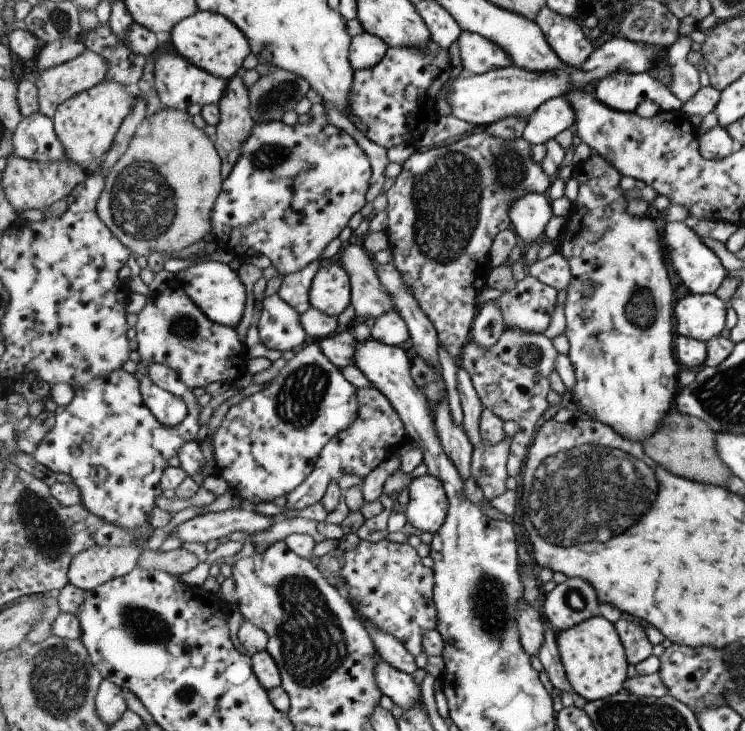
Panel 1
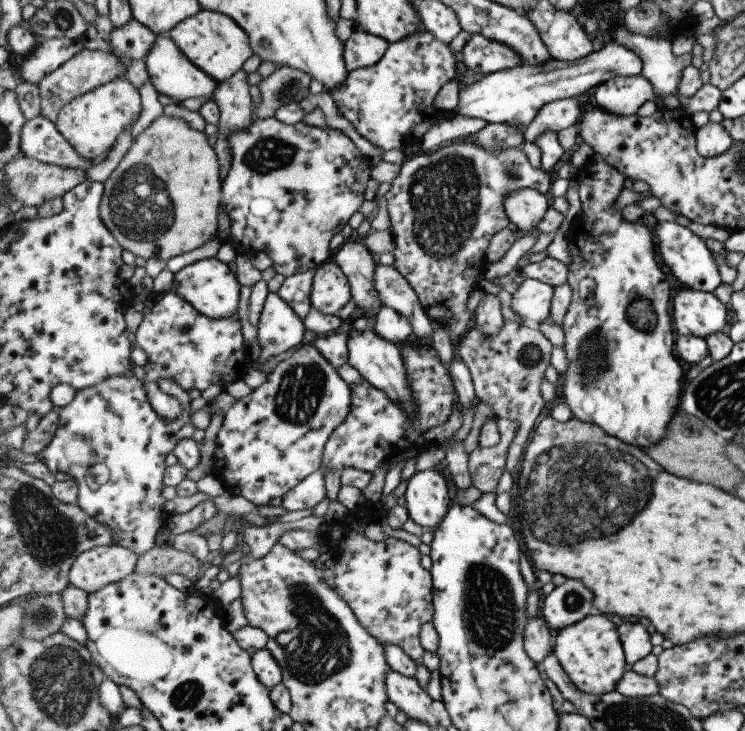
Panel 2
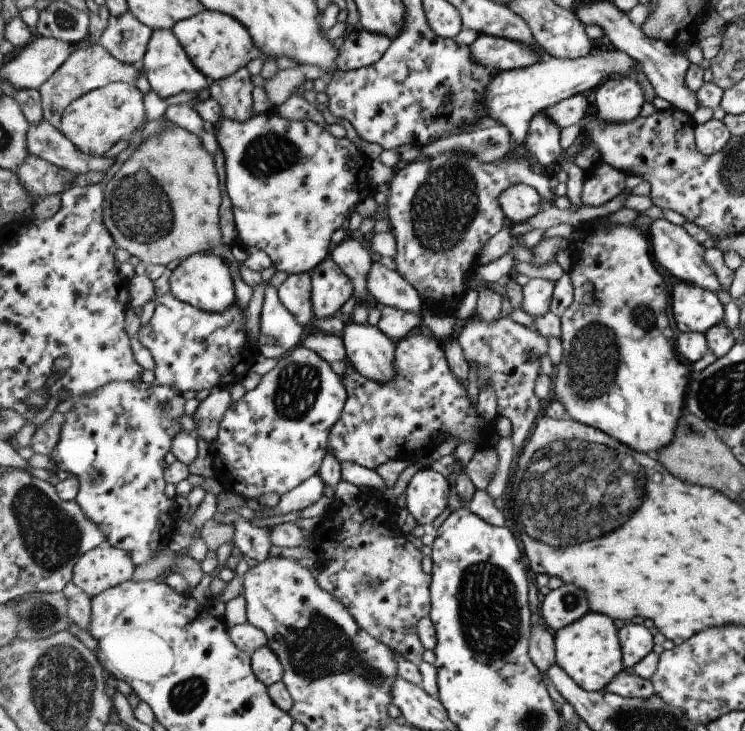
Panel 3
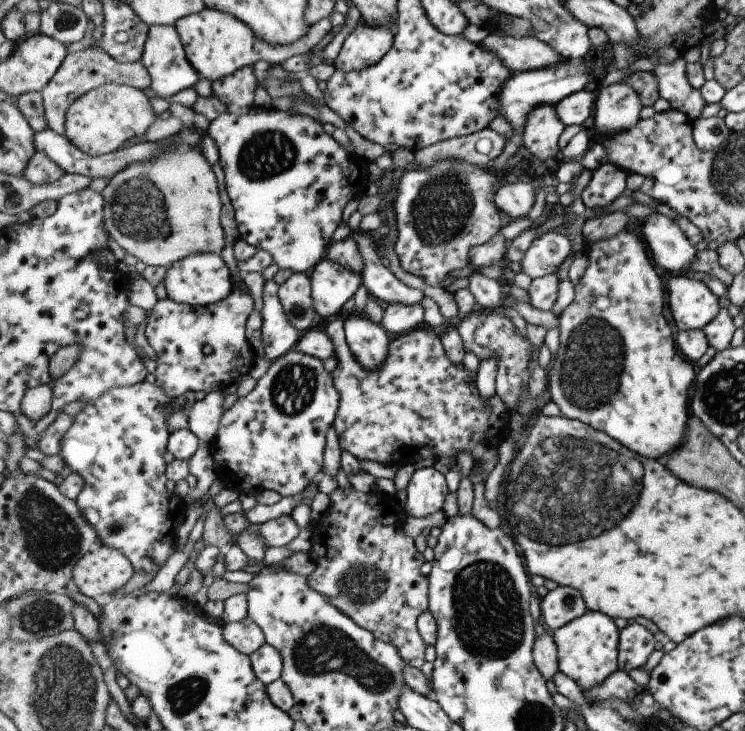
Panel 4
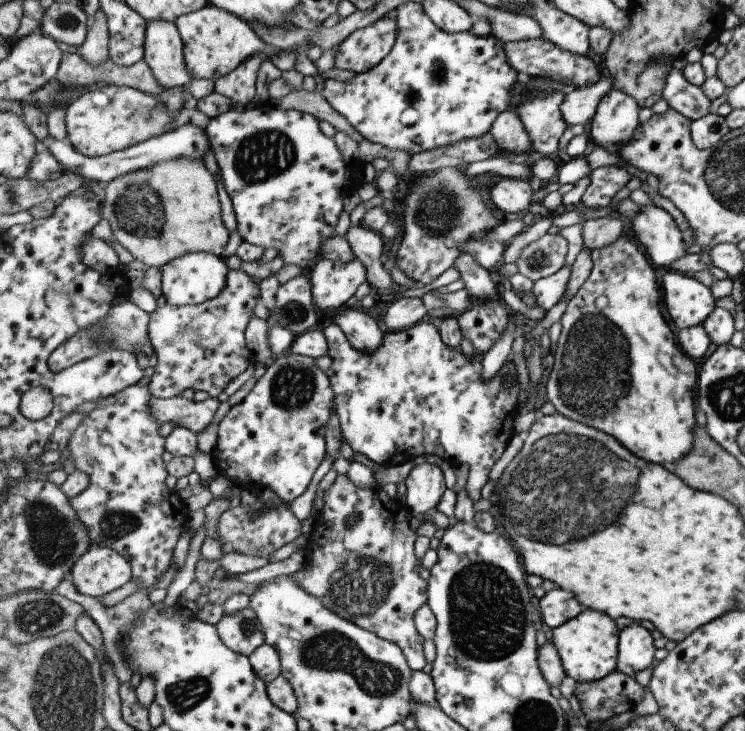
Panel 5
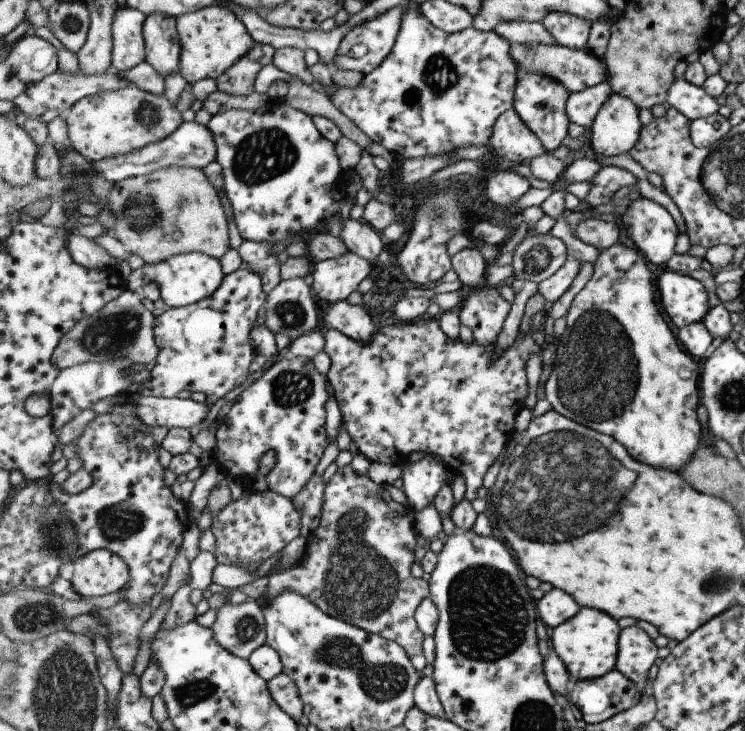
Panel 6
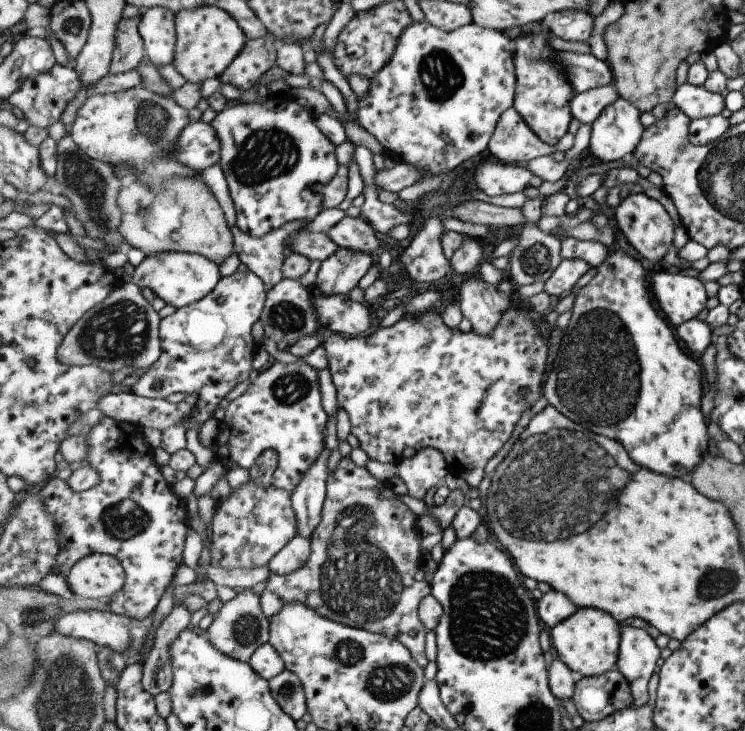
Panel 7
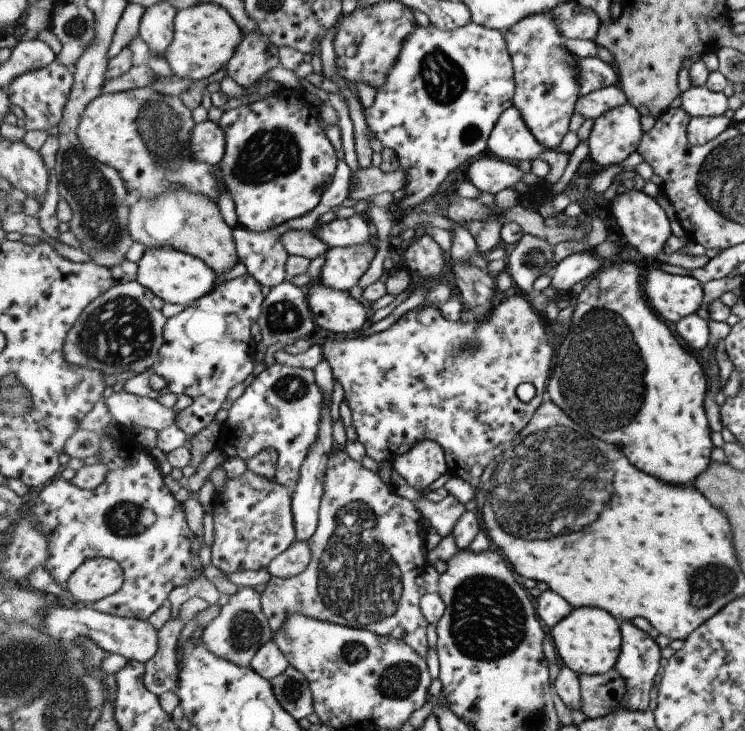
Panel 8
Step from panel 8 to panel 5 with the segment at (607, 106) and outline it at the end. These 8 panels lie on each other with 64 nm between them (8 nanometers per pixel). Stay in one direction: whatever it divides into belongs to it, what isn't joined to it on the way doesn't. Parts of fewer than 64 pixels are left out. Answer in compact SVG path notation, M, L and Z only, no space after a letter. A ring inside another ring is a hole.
M607 76L597 84L569 90L562 106L563 118L566 119L567 124L582 124L588 129L601 100L613 87L613 78Z

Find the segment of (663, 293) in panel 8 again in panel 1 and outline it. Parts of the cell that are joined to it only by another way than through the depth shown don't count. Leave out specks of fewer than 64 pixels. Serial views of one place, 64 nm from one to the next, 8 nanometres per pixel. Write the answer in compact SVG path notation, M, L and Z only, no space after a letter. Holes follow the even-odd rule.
M689 292L676 307L679 335L703 343L719 337L725 326L725 301L713 294L695 295Z

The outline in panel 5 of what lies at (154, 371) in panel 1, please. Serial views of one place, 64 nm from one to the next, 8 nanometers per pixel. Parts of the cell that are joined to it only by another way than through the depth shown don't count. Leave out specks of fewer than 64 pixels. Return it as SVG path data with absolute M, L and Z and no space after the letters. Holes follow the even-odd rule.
M148 385L131 386L123 392L113 394L109 398L98 401L99 406L87 413L85 422L77 430L69 442L71 459L76 469L89 474L91 484L79 496L69 498L71 506L79 514L79 520L90 530L93 546L111 547L128 559L132 566L133 579L139 582L141 590L152 588L157 579L169 568L173 560L175 546L181 534L187 530L190 511L187 506L177 509L175 500L171 500L173 490L165 484L169 472L163 460L166 451L166 438L159 432L161 426L153 418L151 412L151 389Z

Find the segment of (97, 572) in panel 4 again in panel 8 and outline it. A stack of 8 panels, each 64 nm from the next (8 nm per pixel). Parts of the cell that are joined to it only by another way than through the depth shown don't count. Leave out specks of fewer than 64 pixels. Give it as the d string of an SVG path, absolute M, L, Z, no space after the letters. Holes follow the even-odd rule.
M94 558L87 560L85 564L79 566L67 582L66 588L69 590L73 602L78 605L101 604L106 597L110 597L124 585L125 575L123 567L115 559Z

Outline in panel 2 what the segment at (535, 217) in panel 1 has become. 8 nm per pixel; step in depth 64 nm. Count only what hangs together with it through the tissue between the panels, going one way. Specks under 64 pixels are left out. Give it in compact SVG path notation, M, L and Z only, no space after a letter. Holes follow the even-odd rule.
M523 188L507 197L505 205L510 221L517 226L520 234L535 234L538 233L537 228L539 228L539 224L547 216L547 210L551 208L551 198L550 196L545 196L539 190L535 190L535 188Z

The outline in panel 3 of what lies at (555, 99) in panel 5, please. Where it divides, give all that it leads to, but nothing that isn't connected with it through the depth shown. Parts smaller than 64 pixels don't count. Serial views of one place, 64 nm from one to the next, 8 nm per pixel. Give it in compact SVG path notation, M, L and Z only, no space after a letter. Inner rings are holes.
M545 110L531 121L529 134L524 144L542 166L553 166L564 158L564 149L559 144L561 126L555 124Z

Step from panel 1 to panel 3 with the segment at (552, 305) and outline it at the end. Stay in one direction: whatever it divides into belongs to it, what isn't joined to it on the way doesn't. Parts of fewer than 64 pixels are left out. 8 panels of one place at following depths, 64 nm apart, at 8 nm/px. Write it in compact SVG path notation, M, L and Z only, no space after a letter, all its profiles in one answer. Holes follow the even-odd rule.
M547 278L529 279L523 286L524 299L521 310L529 314L533 320L543 316L551 308L553 290L555 282Z

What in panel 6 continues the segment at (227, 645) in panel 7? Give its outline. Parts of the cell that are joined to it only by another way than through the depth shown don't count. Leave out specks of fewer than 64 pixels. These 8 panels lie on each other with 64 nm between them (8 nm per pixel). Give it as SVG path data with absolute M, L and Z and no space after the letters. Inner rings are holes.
M253 598L243 604L225 602L211 630L215 631L215 638L223 648L247 660L268 642L266 615L258 600Z

